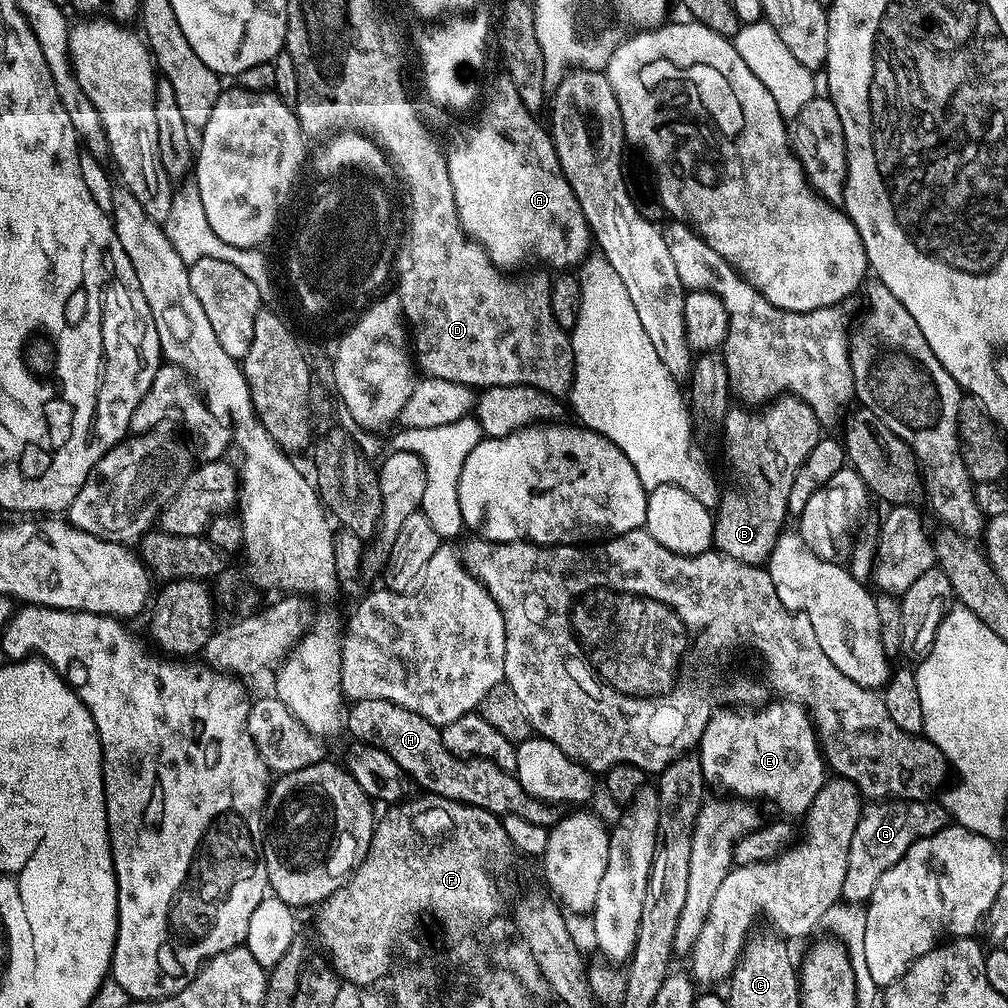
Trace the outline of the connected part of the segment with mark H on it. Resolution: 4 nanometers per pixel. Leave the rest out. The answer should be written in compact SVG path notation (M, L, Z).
M358 700L346 712L346 732L353 736L353 741L369 744L394 758L405 777L416 784L421 784L425 793L433 796L445 796L447 800L457 800L459 804L469 804L482 810L490 810L498 817L521 816L534 826L542 826L549 830L562 819L562 812L557 805L539 800L522 787L511 771L502 769L492 760L474 760L461 758L448 752L440 737L440 728L431 724L422 714L414 714L414 710L406 710L389 700Z

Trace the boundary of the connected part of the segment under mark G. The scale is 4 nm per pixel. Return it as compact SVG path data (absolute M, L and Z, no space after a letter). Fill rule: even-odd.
M886 798L882 801L871 801L867 803L862 810L861 817L859 818L859 822L856 825L856 830L854 830L854 835L852 837L852 843L850 844L850 850L848 852L848 862L847 862L847 870L846 870L846 878L844 878L844 886L841 888L842 897L841 899L845 902L850 903L867 903L869 897L872 896L874 886L877 885L878 878L884 873L886 870L890 868L890 866L897 864L899 860L903 858L906 854L906 850L910 850L910 846L914 843L915 840L920 840L924 836L932 836L936 832L943 831L945 828L949 827L950 824L950 812L947 807L944 808L940 804L928 804L932 802L925 802L924 800L906 800L903 798Z

